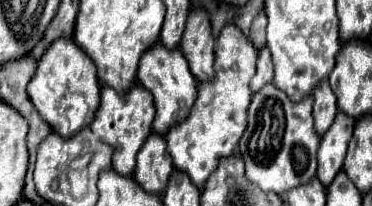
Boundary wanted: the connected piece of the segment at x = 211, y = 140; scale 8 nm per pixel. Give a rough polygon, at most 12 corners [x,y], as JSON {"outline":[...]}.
{"outline":[[235,25],[217,39],[215,79],[165,135],[199,189],[239,145],[257,51]]}

